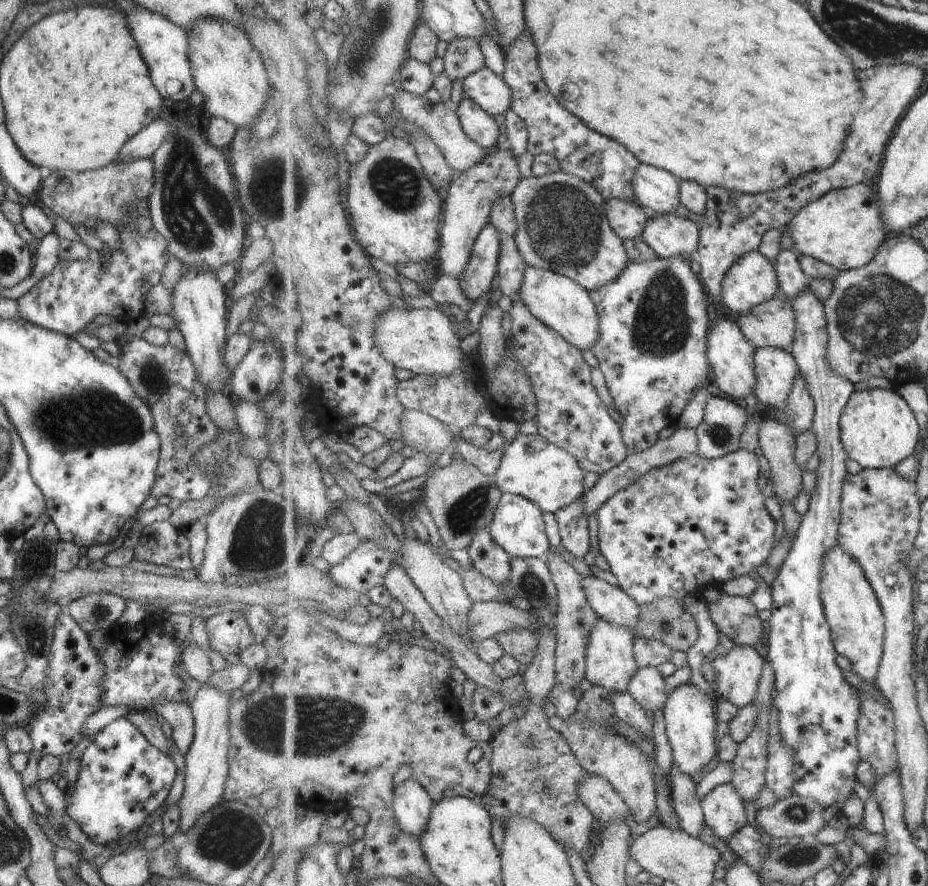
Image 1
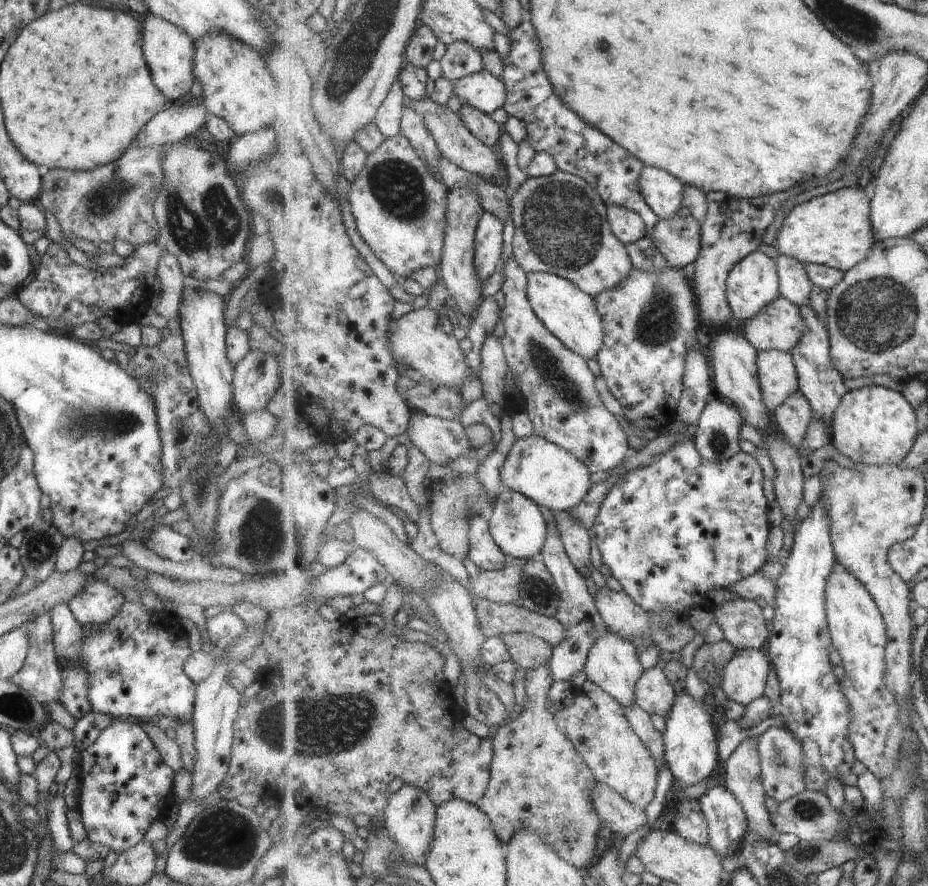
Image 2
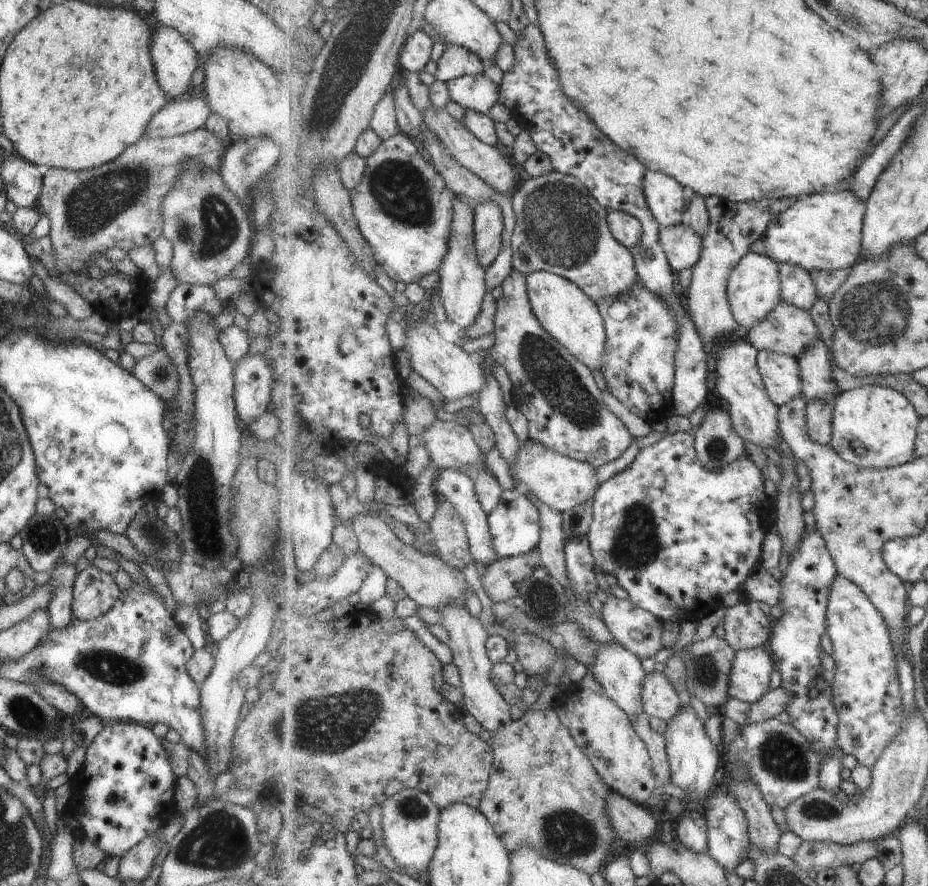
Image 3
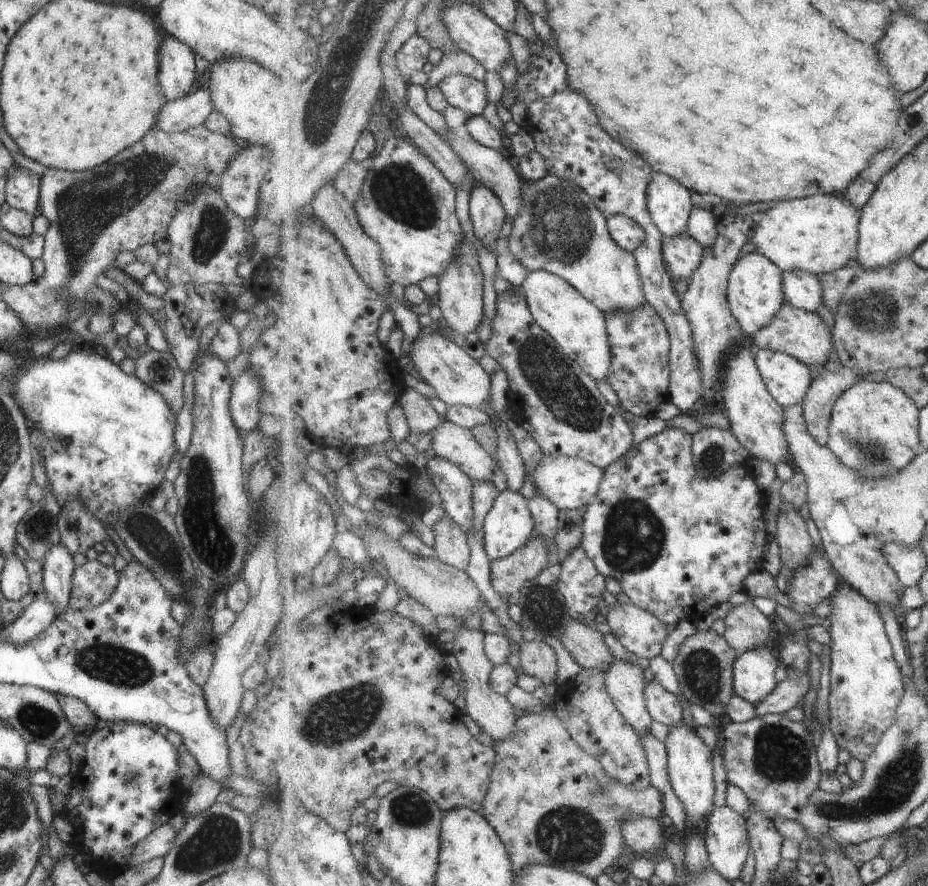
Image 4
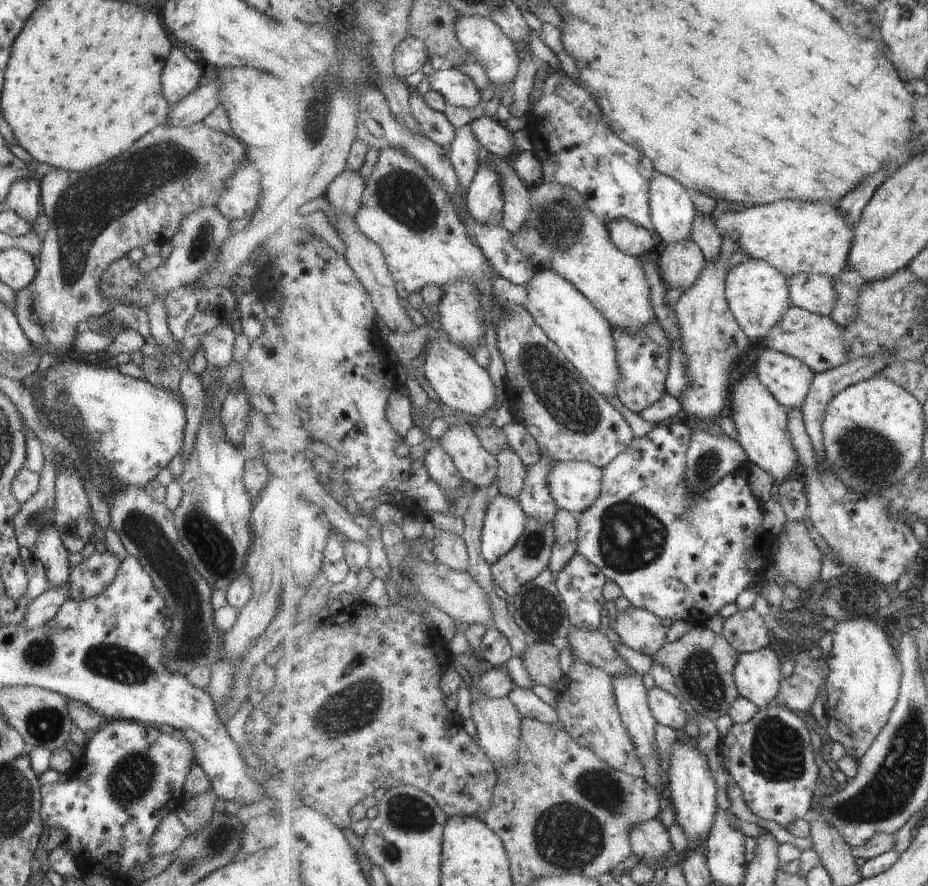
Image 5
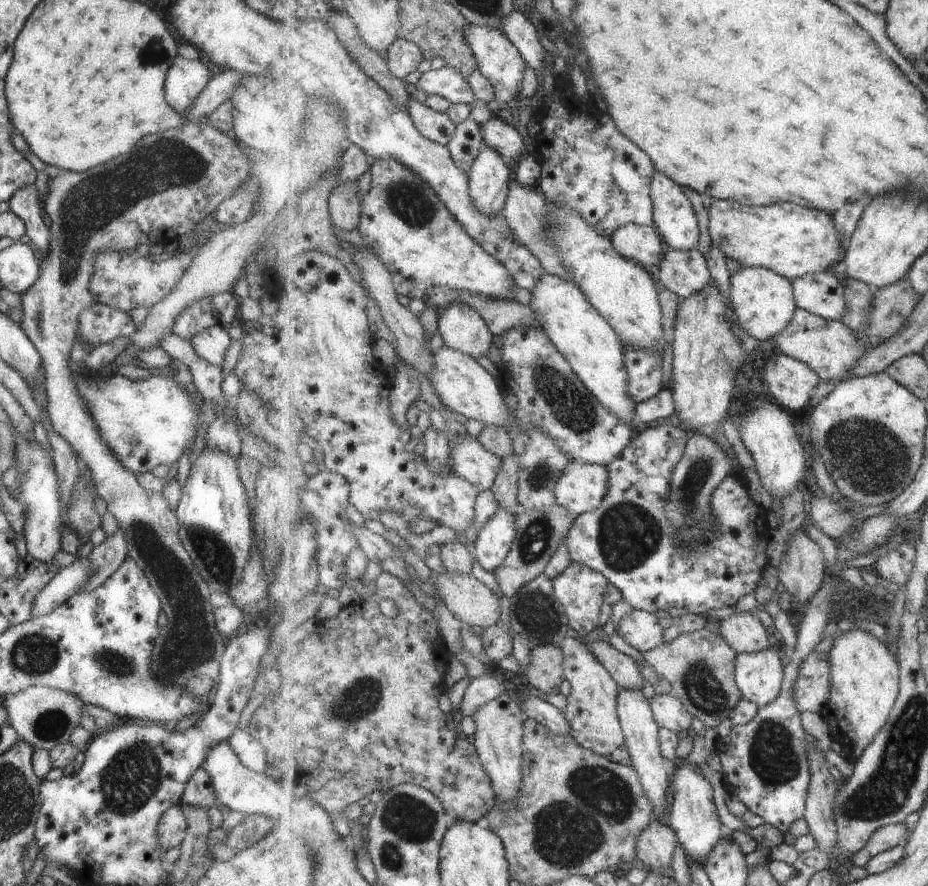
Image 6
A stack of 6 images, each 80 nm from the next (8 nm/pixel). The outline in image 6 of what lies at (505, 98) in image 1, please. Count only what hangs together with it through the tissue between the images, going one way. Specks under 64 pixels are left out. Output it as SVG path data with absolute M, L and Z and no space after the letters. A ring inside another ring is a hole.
M445 66L429 70L419 78L415 87L420 88L427 96L439 95L453 104L478 103L470 83L458 70Z

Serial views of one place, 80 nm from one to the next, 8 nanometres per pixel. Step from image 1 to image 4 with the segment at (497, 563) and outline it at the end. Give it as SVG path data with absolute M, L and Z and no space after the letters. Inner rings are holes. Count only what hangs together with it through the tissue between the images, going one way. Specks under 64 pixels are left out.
M435 457L428 464L431 482L442 496L442 507L462 529L469 533L476 521L473 504L474 482L456 464Z

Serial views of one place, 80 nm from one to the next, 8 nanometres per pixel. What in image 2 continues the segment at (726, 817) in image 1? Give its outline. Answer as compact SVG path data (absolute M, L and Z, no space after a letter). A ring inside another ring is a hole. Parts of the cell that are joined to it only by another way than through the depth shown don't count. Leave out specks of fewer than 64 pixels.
M715 785L712 789L707 790L700 798L703 812L708 822L708 831L710 834L709 845L720 857L731 856L733 852L739 854L742 844L740 843L750 828L748 816L739 799L724 785Z

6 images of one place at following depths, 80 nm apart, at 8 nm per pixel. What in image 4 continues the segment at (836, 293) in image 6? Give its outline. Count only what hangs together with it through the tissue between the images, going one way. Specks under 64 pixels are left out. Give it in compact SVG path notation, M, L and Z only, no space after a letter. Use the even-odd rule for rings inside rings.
M788 270L783 273L786 303L816 313L824 304L823 285L818 275L804 270Z

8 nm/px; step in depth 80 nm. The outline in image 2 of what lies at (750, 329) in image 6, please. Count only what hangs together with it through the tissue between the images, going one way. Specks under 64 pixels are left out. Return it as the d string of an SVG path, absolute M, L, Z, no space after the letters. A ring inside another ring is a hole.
M755 251L746 256L730 272L726 291L731 310L736 318L749 321L750 318L759 316L767 305L773 304L774 300L781 296L780 278L775 259L769 258L761 251Z

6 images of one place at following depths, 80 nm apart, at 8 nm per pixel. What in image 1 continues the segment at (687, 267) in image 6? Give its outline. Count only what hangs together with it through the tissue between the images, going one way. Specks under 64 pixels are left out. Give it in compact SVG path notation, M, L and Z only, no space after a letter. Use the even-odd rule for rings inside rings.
M653 213L643 234L640 234L642 242L647 243L659 257L687 257L689 260L697 257L700 236L700 226L693 217L684 218L675 213Z

